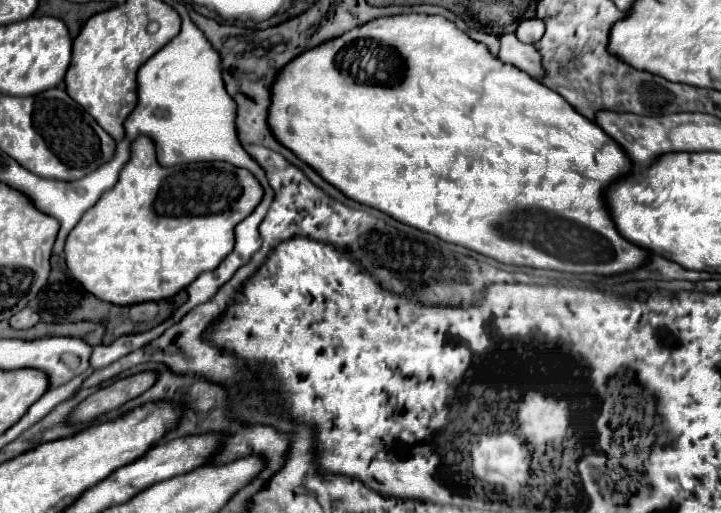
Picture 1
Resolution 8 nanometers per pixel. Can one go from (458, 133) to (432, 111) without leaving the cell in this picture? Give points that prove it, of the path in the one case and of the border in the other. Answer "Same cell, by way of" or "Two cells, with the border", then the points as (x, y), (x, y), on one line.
Same cell, by way of (450, 115)

